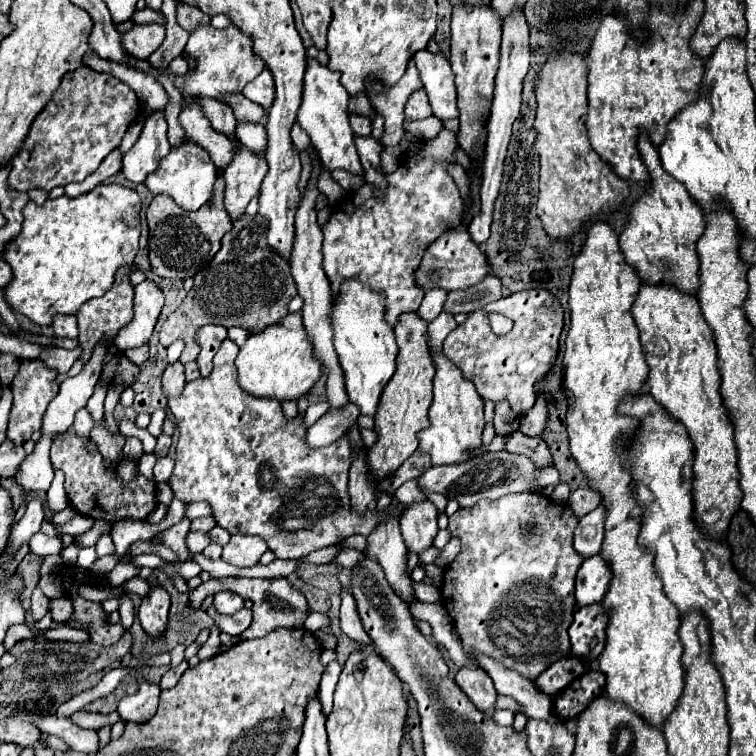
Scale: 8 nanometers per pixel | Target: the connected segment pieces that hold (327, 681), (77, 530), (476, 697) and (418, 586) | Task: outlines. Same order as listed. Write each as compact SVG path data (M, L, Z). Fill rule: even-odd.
M337 660L329 662L325 672L323 672L323 678L321 678L321 684L319 684L319 698L321 698L325 714L329 714L331 708L333 708L333 690L335 690L339 674L341 674L341 664Z
M77 513L68 523L56 526L56 535L60 538L66 534L72 536L81 535L93 526L93 522L93 518Z
M475 666L459 668L459 672L455 674L455 682L481 712L489 714L491 710L495 710L497 690L485 670Z
M423 581L413 584L415 598L423 603L434 603L441 600L441 590L433 584L426 584Z

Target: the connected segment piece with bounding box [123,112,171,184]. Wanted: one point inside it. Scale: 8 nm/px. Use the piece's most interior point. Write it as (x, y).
(152, 144)

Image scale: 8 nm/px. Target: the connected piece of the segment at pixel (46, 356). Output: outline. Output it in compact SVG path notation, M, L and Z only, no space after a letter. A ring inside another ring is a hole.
M80 345L73 350L43 347L40 359L47 367L55 369L60 374L67 374L81 353Z

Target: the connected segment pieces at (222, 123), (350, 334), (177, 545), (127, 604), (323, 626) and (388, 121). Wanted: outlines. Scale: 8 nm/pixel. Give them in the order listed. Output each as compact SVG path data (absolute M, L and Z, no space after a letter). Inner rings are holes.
M199 98L197 104L203 108L205 116L211 120L211 126L217 132L223 132L227 136L233 136L235 132L235 116L233 110L229 108L229 104L223 104L219 100L211 100L211 98Z
M355 280L343 282L331 312L331 322L335 328L333 342L339 354L339 364L345 372L345 388L349 400L359 406L363 416L375 416L381 392L396 371L397 344L393 326L383 320L383 312L383 296L371 292L367 286Z
M183 518L179 524L175 524L175 526L163 530L163 532L155 534L153 540L159 538L161 544L169 546L169 548L179 556L179 558L185 560L187 556L191 556L191 552L189 552L187 546L185 546L185 534L189 532L189 524L191 524L191 520L189 520L189 518Z
M121 594L119 598L119 614L120 614L120 623L125 629L129 629L135 619L135 609L133 602L130 600L127 594Z
M311 612L307 618L309 618L309 620L305 620L305 626L303 626L305 630L309 630L309 632L325 630L325 632L333 634L333 632L331 632L331 618L329 618L327 614L323 614L323 612Z
M411 60L411 66L405 70L405 74L401 76L401 80L395 86L391 86L385 92L379 92L379 88L375 88L375 92L369 94L373 108L385 120L385 134L381 138L383 146L397 146L399 144L399 140L403 136L403 108L405 108L405 102L419 88L423 88L423 82L421 82L419 72L417 72L417 68Z

